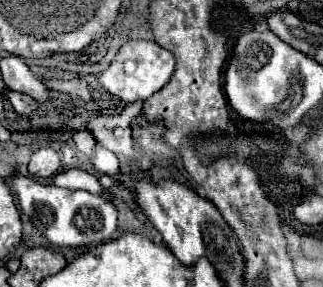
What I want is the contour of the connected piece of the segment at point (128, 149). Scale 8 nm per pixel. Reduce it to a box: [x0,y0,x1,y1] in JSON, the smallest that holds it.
[88,101,144,167]

